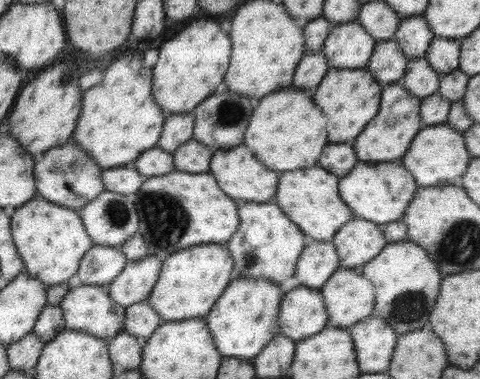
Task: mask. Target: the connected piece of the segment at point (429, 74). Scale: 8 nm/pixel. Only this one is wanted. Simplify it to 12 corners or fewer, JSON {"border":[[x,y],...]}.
{"border":[[425,56],[407,62],[401,83],[424,99],[438,92],[441,74]]}

